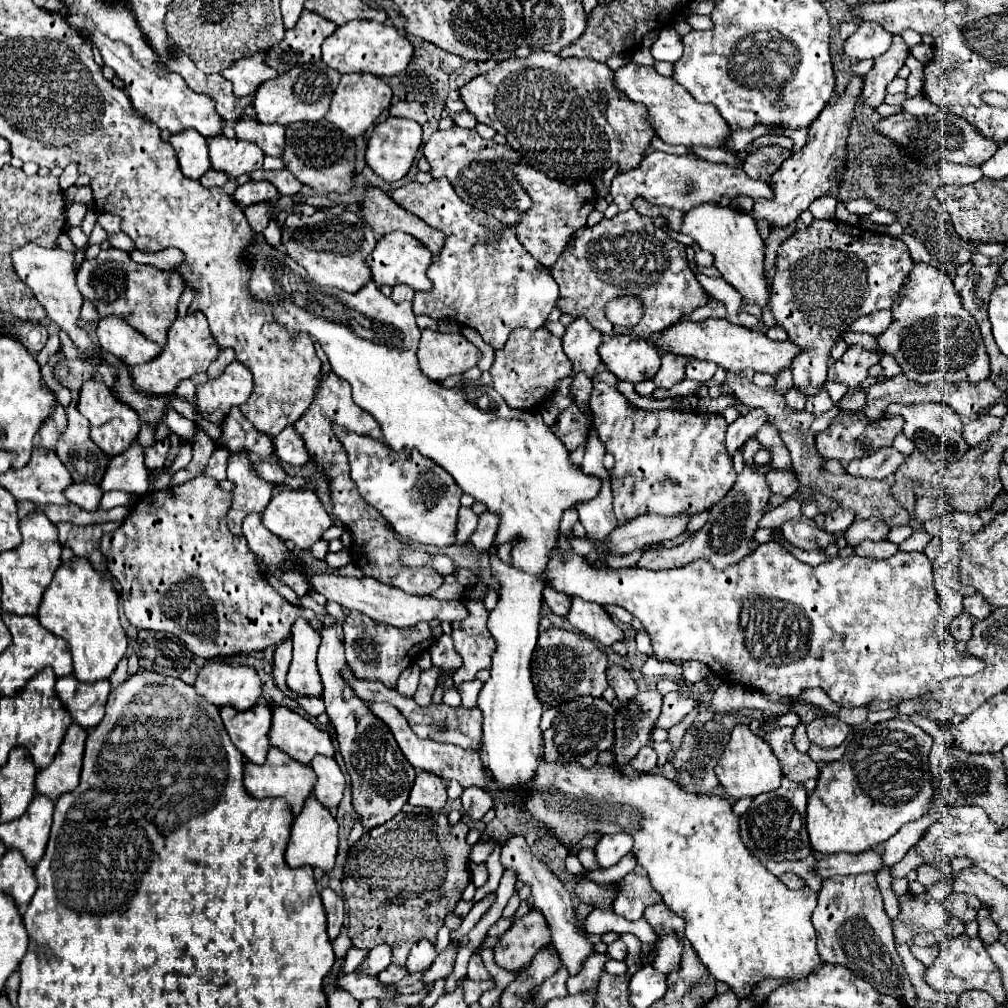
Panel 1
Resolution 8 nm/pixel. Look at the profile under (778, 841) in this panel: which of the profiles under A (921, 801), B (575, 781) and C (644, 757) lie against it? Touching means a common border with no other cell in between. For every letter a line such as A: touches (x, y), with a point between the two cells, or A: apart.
A: touches (806, 827)
B: touches (746, 845)
C: apart

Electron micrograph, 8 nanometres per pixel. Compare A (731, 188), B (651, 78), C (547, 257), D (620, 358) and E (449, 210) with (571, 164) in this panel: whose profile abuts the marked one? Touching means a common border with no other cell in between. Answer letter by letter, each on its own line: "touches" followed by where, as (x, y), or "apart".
A: touches (633, 168)
B: touches (634, 102)
C: touches (552, 177)
D: apart
E: apart

